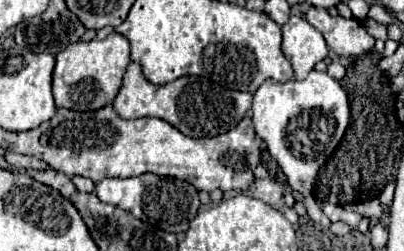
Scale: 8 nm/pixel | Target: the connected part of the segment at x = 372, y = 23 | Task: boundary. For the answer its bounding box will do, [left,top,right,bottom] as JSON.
[364,18,388,41]

